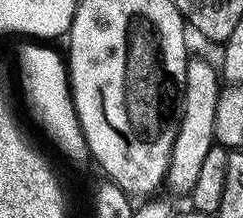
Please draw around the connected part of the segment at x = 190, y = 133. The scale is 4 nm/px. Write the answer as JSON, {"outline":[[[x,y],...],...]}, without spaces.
{"outline":[[[192,57],[187,64],[187,80],[183,87],[181,113],[177,118],[175,139],[172,140],[165,177],[166,188],[168,187],[175,194],[190,195],[193,184],[197,184],[197,176],[201,173],[201,163],[205,160],[205,156],[209,156],[209,148],[216,145],[214,120],[220,91],[221,78],[216,67],[214,70],[205,59]]]}

